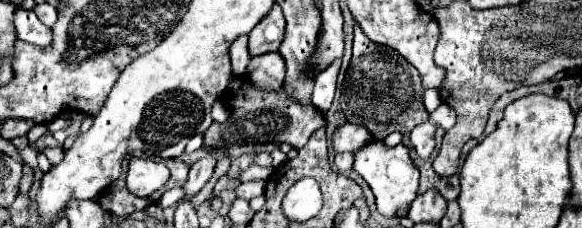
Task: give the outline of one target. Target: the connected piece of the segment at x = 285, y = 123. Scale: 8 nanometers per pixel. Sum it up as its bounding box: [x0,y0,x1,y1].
[205,80,325,148]

